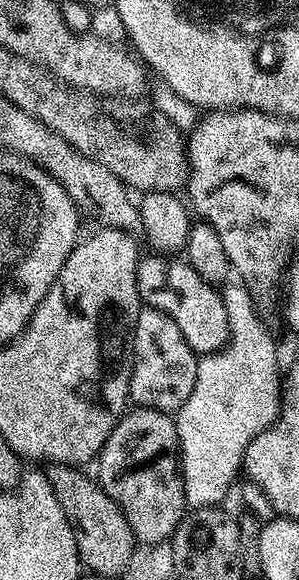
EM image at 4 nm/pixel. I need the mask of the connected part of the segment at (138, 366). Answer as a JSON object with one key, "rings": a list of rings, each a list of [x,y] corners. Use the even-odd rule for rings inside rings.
{"rings":[[[148,306],[142,307],[133,335],[129,400],[139,408],[176,413],[183,406],[183,402],[191,398],[191,390],[195,390],[198,359],[198,353],[193,351],[187,338],[183,338],[183,330],[179,330],[179,326],[170,316]]]}

